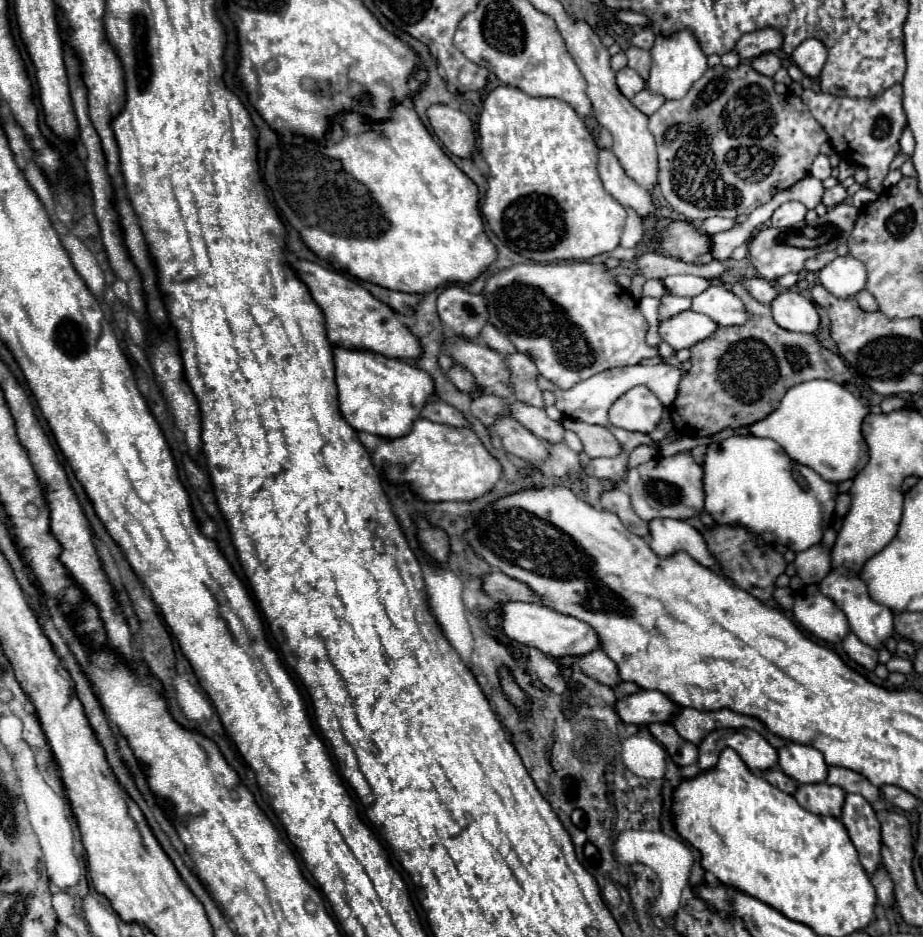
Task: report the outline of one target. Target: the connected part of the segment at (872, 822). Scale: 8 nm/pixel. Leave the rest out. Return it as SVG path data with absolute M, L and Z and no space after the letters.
M847 794L841 822L845 824L853 846L859 852L859 860L867 874L871 874L881 864L881 834L879 822L871 804L859 794Z

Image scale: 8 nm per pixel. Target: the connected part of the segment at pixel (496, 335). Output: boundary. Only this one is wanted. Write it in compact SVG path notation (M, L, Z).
M485 324L481 334L479 334L479 340L483 344L487 344L491 350L499 352L499 354L511 354L515 352L515 346L493 326L493 324Z

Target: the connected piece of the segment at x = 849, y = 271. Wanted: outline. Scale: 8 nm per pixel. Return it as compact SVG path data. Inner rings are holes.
M847 254L847 256L837 256L825 268L821 268L817 272L817 280L831 294L839 298L847 298L847 296L855 296L859 290L865 288L867 272L865 266L857 262L857 258Z

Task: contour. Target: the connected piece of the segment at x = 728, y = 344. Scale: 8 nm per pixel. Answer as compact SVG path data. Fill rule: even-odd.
M733 284L733 294L739 296L749 310L749 322L743 326L719 326L717 334L713 338L705 338L705 342L697 342L697 346L691 348L691 370L683 374L677 390L677 398L671 404L671 420L675 430L681 436L691 436L691 438L701 438L701 436L713 436L721 432L723 428L739 428L739 426L751 426L759 420L763 420L767 414L777 410L783 394L801 382L815 380L815 378L827 378L833 382L843 384L849 392L859 396L859 390L855 388L853 374L849 372L847 366L843 366L839 360L835 362L835 370L829 366L821 352L821 342L813 334L797 334L789 332L773 322L771 316L771 306L757 302L753 296L745 292L741 284Z

